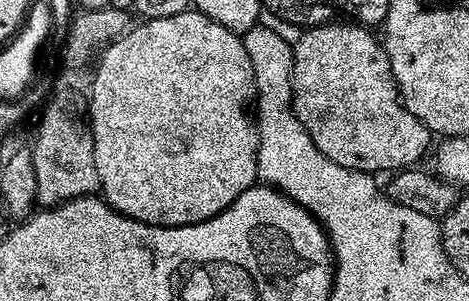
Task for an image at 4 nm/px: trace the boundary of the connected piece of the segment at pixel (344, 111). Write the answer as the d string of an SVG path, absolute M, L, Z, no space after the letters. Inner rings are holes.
M330 21L302 30L299 41L293 44L293 111L299 117L303 129L315 141L317 148L335 165L343 165L352 171L389 171L396 173L412 168L425 155L431 132L419 121L419 117L405 108L401 92L391 69L382 40L372 35L370 28L353 21Z

